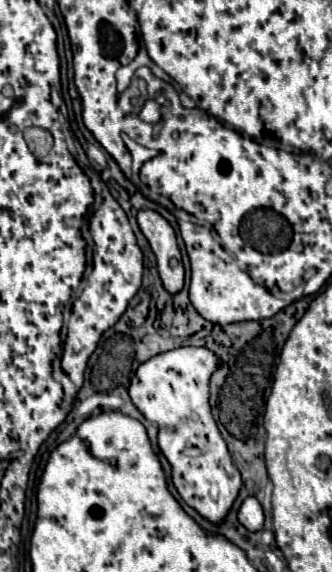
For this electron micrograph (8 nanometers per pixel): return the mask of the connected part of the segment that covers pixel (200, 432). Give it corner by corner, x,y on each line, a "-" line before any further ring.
179,347
141,363
129,385
133,405
159,429
159,447
171,463
171,477
179,495
213,523
227,515
243,485
209,407
209,379
217,371
217,363
217,355
209,349

